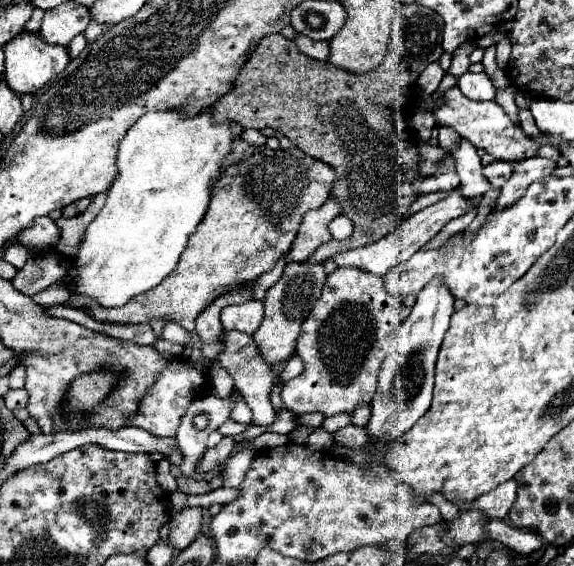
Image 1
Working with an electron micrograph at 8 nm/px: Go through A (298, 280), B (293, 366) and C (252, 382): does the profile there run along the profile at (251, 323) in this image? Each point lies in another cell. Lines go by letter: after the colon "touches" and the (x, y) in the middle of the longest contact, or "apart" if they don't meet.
A: touches (261, 320)
B: apart
C: touches (239, 331)

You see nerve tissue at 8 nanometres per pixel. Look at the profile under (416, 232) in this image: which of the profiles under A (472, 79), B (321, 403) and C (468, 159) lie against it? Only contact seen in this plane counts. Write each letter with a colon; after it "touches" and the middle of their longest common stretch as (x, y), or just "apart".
A: apart
B: touches (362, 270)
C: touches (465, 196)

